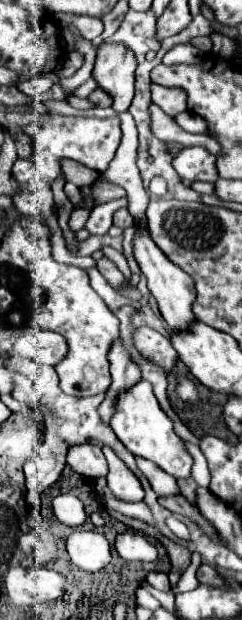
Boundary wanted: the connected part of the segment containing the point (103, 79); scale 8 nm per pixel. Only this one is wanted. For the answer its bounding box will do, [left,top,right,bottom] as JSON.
[91,44,135,114]

